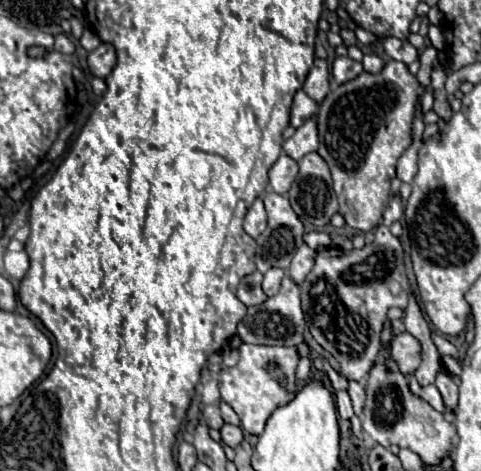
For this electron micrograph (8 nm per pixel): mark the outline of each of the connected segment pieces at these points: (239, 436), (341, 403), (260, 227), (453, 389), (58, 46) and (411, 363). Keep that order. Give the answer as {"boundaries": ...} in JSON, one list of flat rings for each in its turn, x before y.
{"boundaries":[[[225,424,225,426,221,428,221,438,223,438,223,442,225,442,227,446,235,448,235,446,243,440,243,432,241,432,241,428,239,428,239,426]],[[347,391,336,392,336,406,342,419,349,420,354,416,353,405]],[[257,198,253,202,253,206,247,210,247,216,245,216,245,232,251,236,251,238,257,238,265,228,267,228,267,214,265,214,265,208,263,208,263,200]],[[441,370,441,372,437,374,435,386,439,388,439,392,441,392,441,396,443,396,445,408,447,408,447,410,455,410,455,408,457,408,457,386,455,386,455,382,451,380,451,376,449,376,445,370]],[[59,34,59,36,55,36,55,46,53,46,57,52,61,52,61,54,73,54,75,52,75,44,69,40,69,36,65,36,65,34]],[[409,332,395,336,391,342,391,356,403,374,413,374,421,364,419,340,415,340,415,336,411,336]]]}

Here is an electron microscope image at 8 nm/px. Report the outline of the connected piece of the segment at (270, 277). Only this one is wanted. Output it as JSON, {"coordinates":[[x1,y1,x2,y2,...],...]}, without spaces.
{"coordinates":[[271,268,263,274,263,292,267,296,275,296,279,292,279,286,281,286,281,280,285,276,285,270,281,268]]}

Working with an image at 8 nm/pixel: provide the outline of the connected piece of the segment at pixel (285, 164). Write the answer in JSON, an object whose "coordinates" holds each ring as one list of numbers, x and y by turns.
{"coordinates":[[281,154,279,160,269,170,269,184,277,194,287,194,291,182,295,180,299,172,299,166,295,160,291,160,287,154]]}

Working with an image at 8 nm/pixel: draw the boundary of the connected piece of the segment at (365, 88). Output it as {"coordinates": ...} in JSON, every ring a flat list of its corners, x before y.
{"coordinates":[[387,60,381,72,361,72,357,78,331,90,319,106,319,154,329,164,339,212,345,222,361,232,379,226,391,198,389,184,395,178,399,156,411,146,415,106,425,88,397,60]]}

